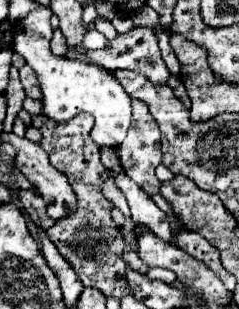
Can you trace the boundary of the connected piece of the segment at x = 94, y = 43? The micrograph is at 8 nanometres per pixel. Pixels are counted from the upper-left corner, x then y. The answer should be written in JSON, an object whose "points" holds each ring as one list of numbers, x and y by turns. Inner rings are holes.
{"points":[[90,28,90,30,84,34,84,40,82,40,84,48,88,48,88,50,104,48,104,46,106,46,106,42,108,42,108,40,106,40,98,30,94,30,94,28]]}

